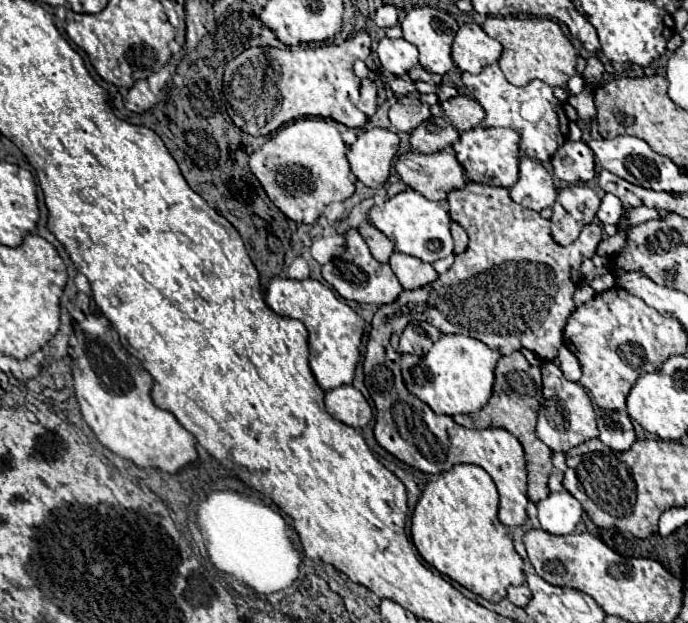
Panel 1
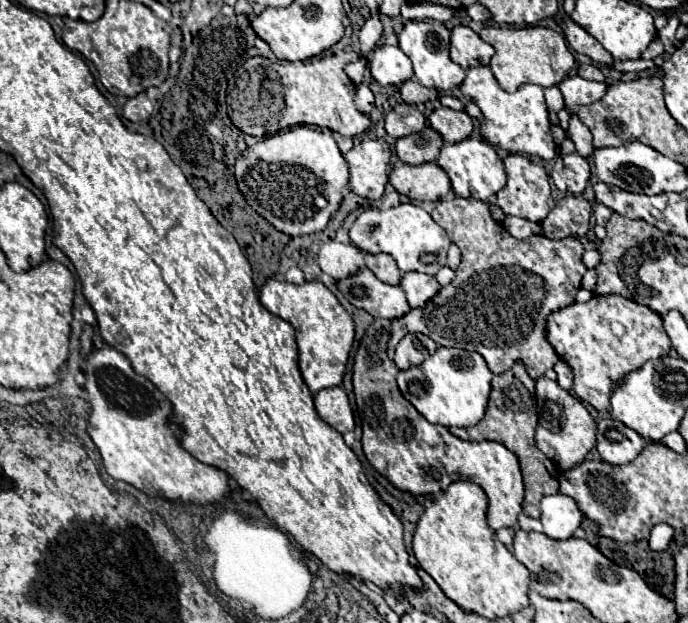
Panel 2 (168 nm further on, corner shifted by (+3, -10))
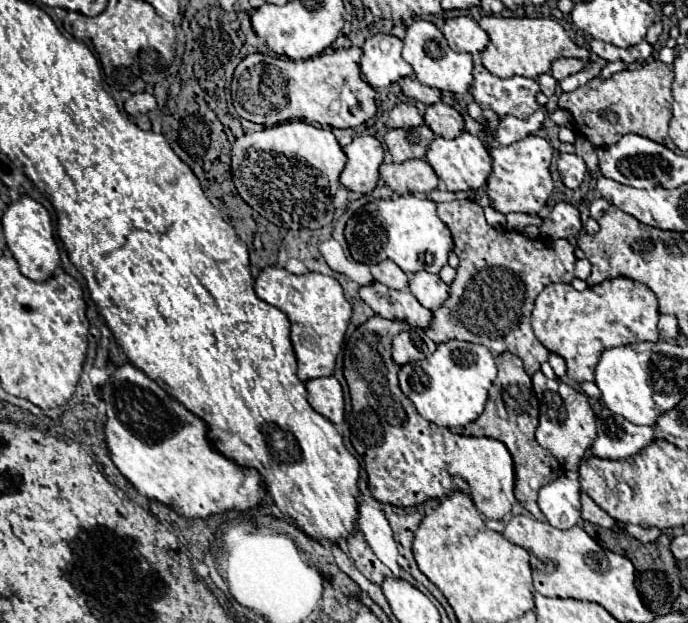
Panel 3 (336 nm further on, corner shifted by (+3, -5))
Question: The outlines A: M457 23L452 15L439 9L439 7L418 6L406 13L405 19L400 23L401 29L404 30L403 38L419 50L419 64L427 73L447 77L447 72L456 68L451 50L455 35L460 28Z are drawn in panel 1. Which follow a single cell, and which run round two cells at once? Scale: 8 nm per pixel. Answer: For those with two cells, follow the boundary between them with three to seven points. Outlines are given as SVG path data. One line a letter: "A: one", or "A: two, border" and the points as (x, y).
A: one

